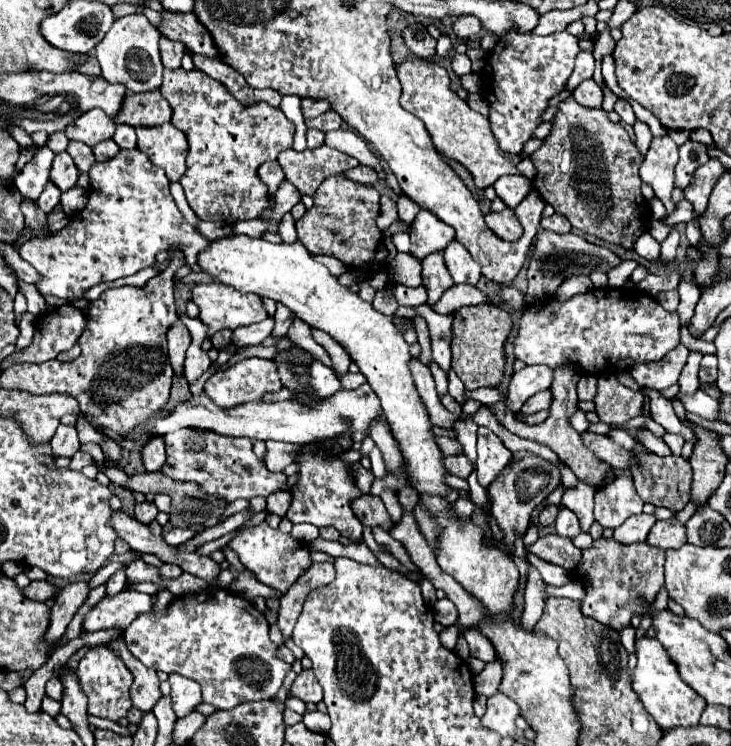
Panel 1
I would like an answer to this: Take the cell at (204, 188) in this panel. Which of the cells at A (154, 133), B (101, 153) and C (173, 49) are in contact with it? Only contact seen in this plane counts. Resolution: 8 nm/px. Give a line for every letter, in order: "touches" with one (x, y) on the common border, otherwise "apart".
A: touches (187, 147)
B: apart
C: touches (172, 68)

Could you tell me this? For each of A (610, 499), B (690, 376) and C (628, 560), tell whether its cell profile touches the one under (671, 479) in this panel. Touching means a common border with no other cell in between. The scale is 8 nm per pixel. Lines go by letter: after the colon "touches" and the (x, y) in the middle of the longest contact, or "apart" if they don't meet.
A: touches (635, 487)
B: apart
C: apart

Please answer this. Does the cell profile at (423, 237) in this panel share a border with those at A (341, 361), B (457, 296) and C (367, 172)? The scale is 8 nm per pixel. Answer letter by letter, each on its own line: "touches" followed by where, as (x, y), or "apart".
A: apart
B: apart
C: apart

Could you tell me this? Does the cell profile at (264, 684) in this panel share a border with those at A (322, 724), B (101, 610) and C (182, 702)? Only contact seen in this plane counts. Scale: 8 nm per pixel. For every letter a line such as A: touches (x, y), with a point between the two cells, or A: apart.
A: apart
B: touches (137, 617)
C: touches (191, 680)

